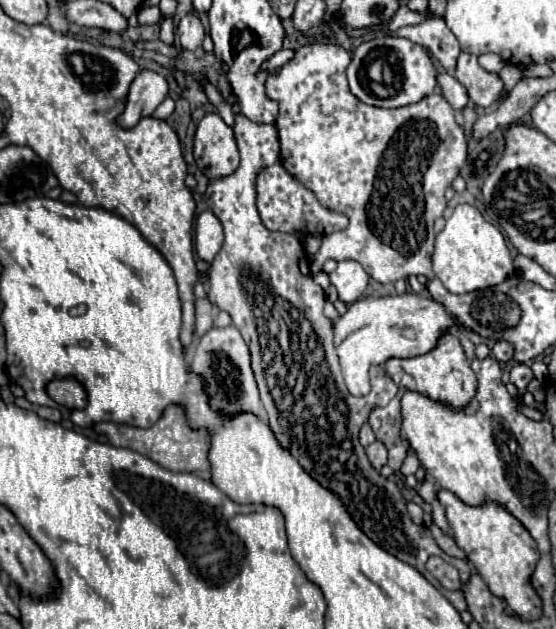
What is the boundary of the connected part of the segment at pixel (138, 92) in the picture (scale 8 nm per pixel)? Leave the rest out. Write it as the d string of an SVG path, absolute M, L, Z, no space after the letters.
M140 71L140 75L130 85L130 95L124 113L118 123L126 129L134 127L142 117L152 115L154 109L166 99L168 83L166 77L154 71Z

